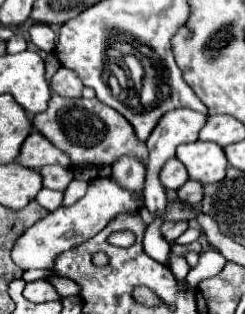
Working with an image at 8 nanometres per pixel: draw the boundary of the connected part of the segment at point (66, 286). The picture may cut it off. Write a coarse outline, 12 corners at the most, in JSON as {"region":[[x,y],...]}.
{"region":[[52,277],[62,297],[78,295],[78,283],[68,277]]}

